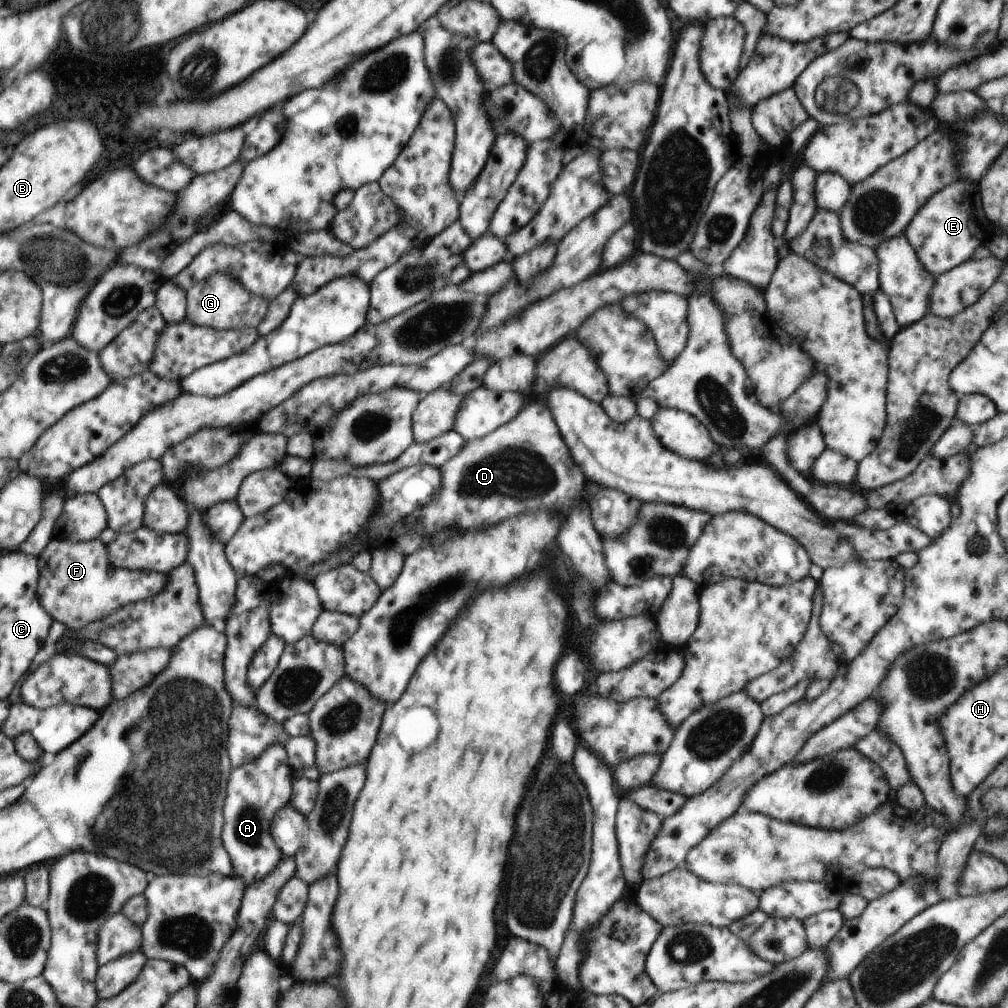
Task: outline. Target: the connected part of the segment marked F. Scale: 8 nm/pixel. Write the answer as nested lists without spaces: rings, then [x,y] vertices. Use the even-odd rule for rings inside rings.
[[[54,539],[37,557],[40,576],[36,592],[42,608],[68,629],[81,629],[90,621],[104,618],[127,604],[158,594],[168,580],[154,571],[133,571],[112,566],[109,550],[100,539],[75,541]]]

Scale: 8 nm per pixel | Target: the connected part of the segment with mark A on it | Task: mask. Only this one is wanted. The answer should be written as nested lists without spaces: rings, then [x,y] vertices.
[[[280,743],[269,746],[256,761],[233,770],[223,808],[222,838],[232,861],[233,872],[241,876],[247,886],[268,876],[283,857],[271,835],[271,820],[279,808],[290,802],[295,772],[284,745]]]

